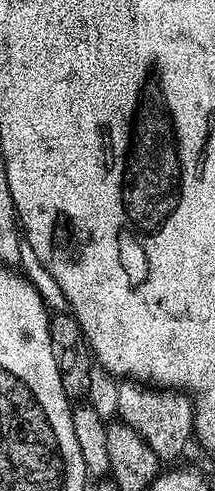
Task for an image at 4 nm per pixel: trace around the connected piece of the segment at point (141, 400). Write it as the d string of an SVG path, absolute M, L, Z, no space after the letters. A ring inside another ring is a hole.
M146 382L119 383L119 406L117 415L121 423L132 426L148 446L158 455L159 461L174 460L194 436L194 406L191 397L181 390L151 386Z

